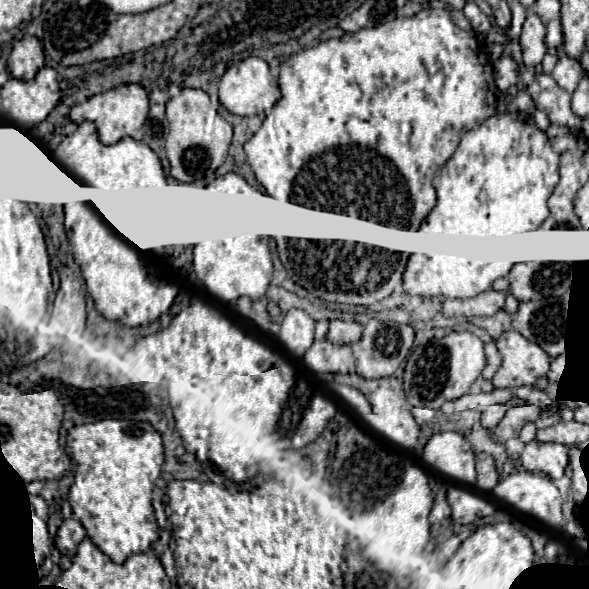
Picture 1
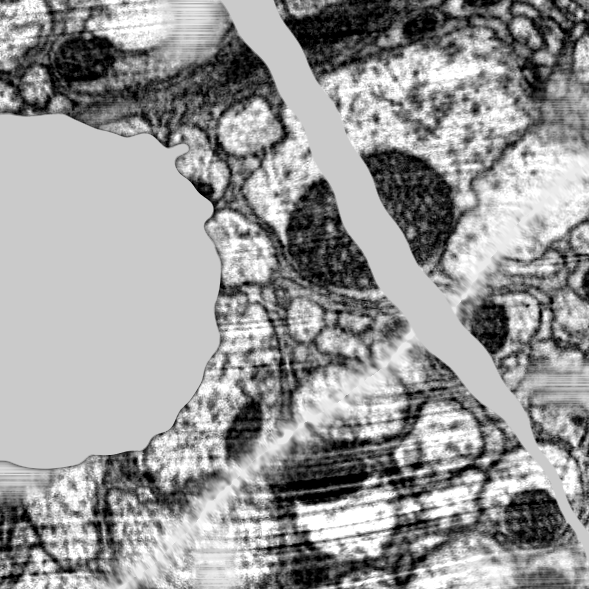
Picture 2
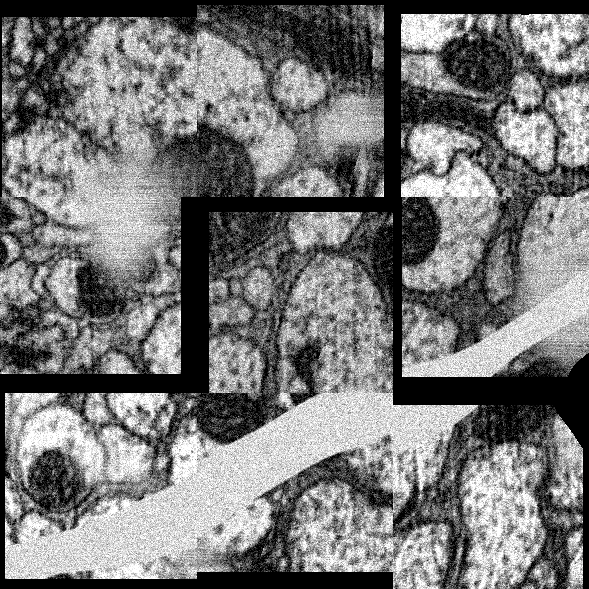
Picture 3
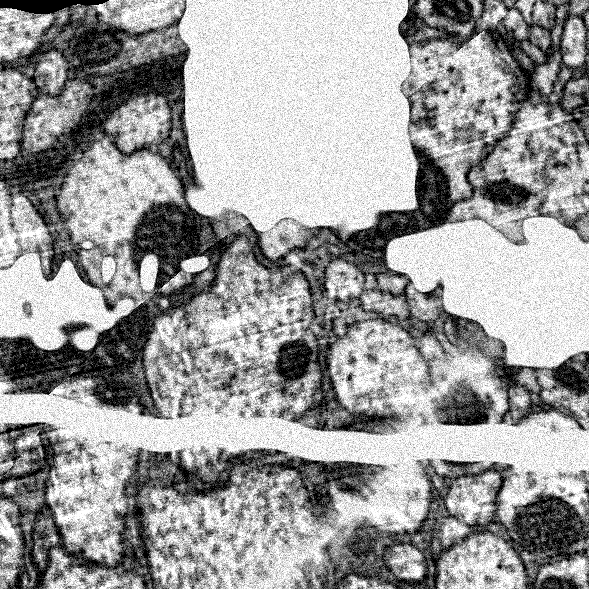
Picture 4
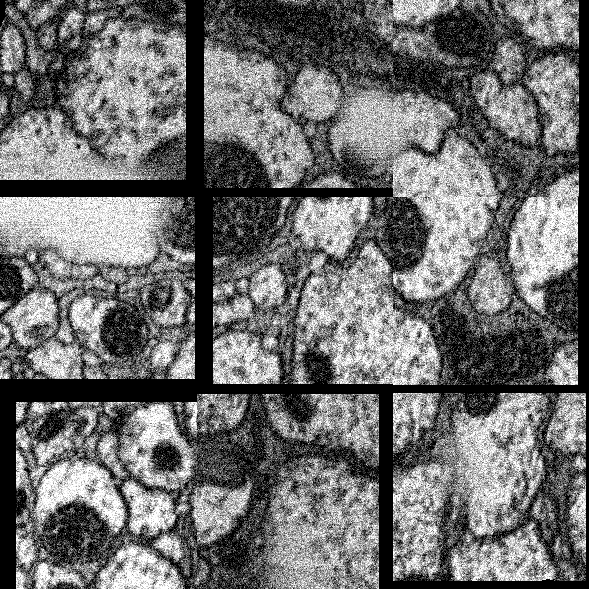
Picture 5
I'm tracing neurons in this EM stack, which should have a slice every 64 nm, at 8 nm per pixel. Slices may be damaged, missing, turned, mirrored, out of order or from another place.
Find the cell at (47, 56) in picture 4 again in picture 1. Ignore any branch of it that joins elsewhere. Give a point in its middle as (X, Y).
(26, 59)

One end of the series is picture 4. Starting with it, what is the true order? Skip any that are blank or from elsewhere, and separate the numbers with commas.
4, 5, 2, 1, 3

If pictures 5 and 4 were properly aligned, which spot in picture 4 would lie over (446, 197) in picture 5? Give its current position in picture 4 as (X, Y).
(111, 208)

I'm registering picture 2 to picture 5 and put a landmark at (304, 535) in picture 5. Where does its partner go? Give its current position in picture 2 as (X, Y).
(240, 548)

